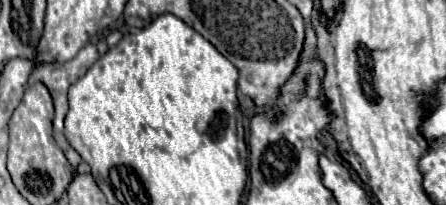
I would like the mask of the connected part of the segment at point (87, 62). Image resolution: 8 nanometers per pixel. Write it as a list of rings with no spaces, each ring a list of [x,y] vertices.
[[[93,44],[83,46],[83,50],[79,50],[79,54],[63,64],[45,64],[39,62],[35,64],[29,80],[39,80],[47,86],[47,90],[53,96],[53,104],[55,104],[55,120],[53,120],[53,138],[57,142],[57,146],[63,150],[63,154],[67,156],[67,160],[71,162],[71,166],[77,166],[81,162],[81,156],[69,146],[69,142],[63,136],[63,118],[67,114],[67,88],[69,84],[73,84],[79,76],[83,76],[87,72],[87,68],[99,58],[99,52]]]

